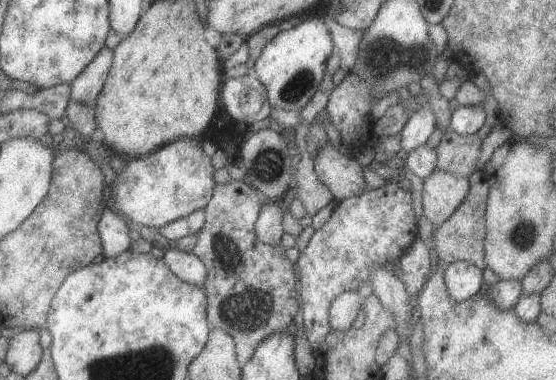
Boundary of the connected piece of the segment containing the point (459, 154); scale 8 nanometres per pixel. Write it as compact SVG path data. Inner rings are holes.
M447 129L442 135L437 149L437 167L439 171L449 171L455 175L471 177L477 171L483 140L478 133L459 135L453 129Z

